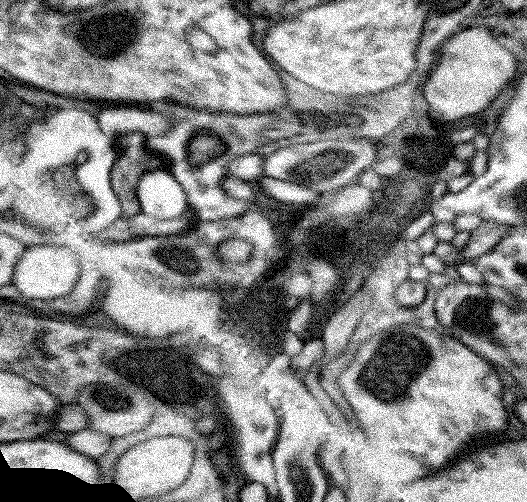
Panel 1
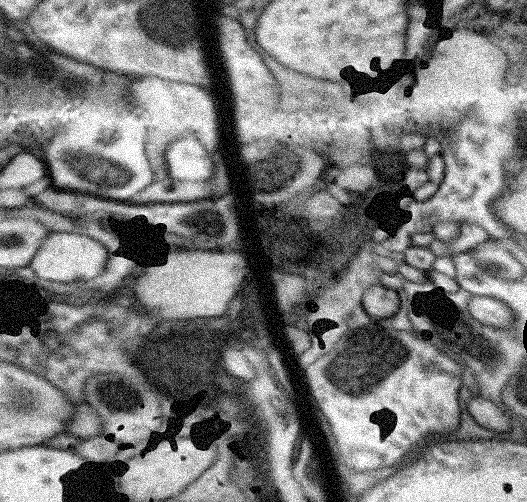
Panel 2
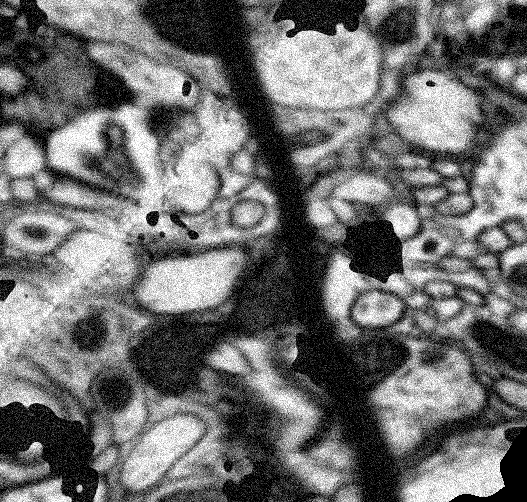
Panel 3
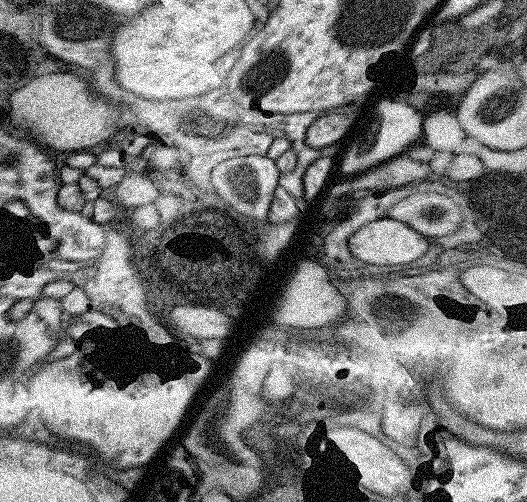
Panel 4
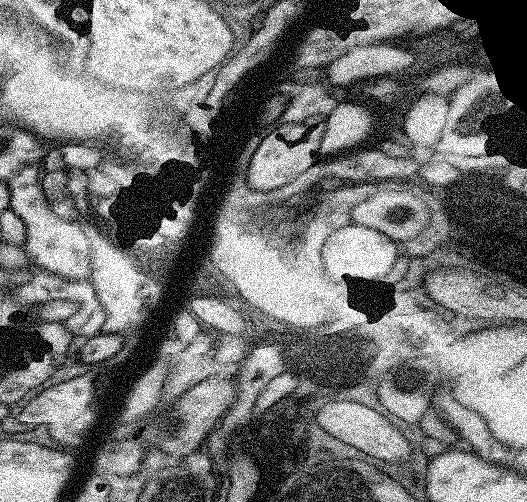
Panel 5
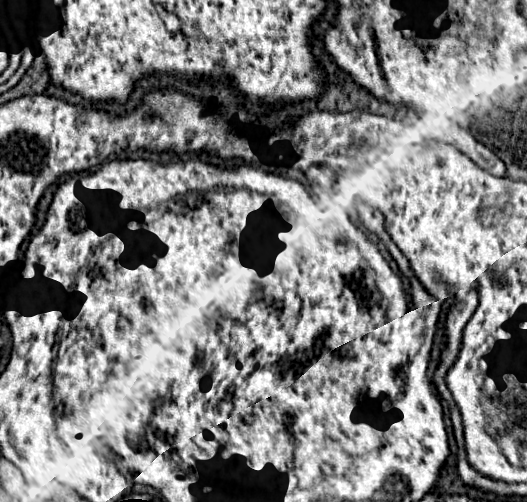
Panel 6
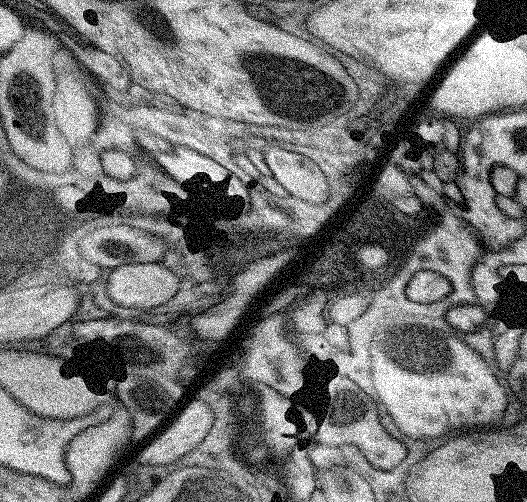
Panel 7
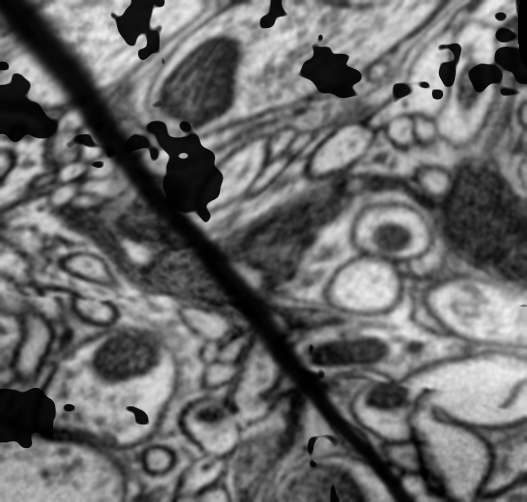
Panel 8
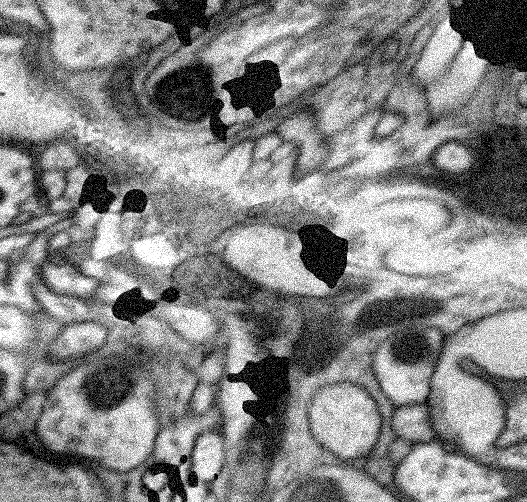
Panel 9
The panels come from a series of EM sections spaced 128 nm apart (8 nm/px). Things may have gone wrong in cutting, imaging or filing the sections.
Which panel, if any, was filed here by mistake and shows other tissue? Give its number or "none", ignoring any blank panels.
6

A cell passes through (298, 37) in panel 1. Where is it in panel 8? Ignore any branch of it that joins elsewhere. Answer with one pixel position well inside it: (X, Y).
(97, 34)

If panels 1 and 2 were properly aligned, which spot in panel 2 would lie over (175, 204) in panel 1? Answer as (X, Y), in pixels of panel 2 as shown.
(206, 177)

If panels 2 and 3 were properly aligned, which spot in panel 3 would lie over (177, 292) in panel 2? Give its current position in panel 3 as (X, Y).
(149, 296)

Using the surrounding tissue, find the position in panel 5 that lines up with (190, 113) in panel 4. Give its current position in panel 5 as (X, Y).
(165, 121)

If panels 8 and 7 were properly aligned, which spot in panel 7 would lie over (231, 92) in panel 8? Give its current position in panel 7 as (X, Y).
(278, 100)

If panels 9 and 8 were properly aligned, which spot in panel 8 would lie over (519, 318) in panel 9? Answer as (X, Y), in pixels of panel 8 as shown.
(458, 365)

